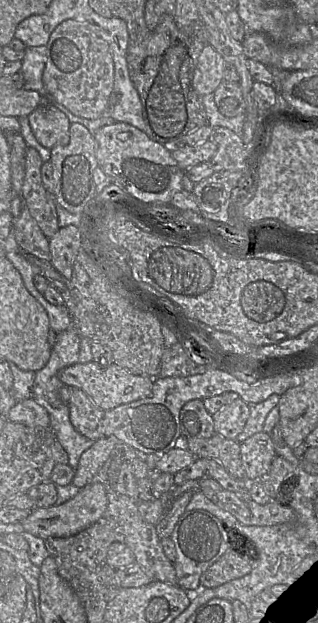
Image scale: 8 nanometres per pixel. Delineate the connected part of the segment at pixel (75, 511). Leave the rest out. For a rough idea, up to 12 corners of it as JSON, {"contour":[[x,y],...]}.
{"contour":[[91,482],[61,505],[21,521],[42,539],[70,537],[98,521],[108,491]]}

